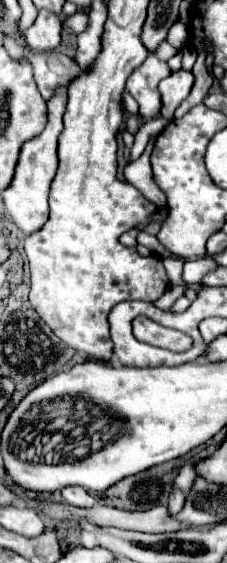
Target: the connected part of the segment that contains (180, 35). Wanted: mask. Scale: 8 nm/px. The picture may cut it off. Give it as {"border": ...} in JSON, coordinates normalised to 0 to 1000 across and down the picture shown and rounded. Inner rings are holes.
{"border":[[[780,37],[780,41],[753,48],[753,55],[744,55],[744,62],[736,62],[736,73],[744,73],[771,87],[824,83],[824,80],[833,80],[833,55],[824,55],[824,44],[806,44],[797,37]]]}

